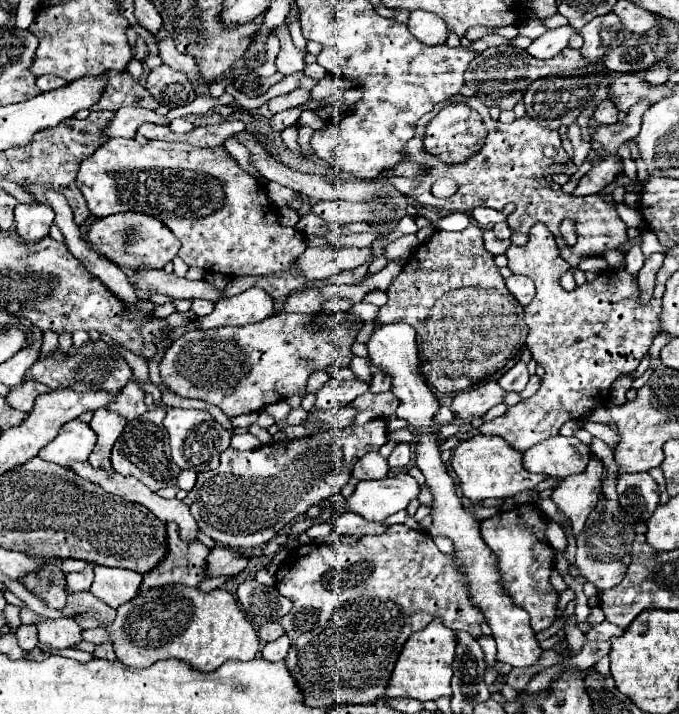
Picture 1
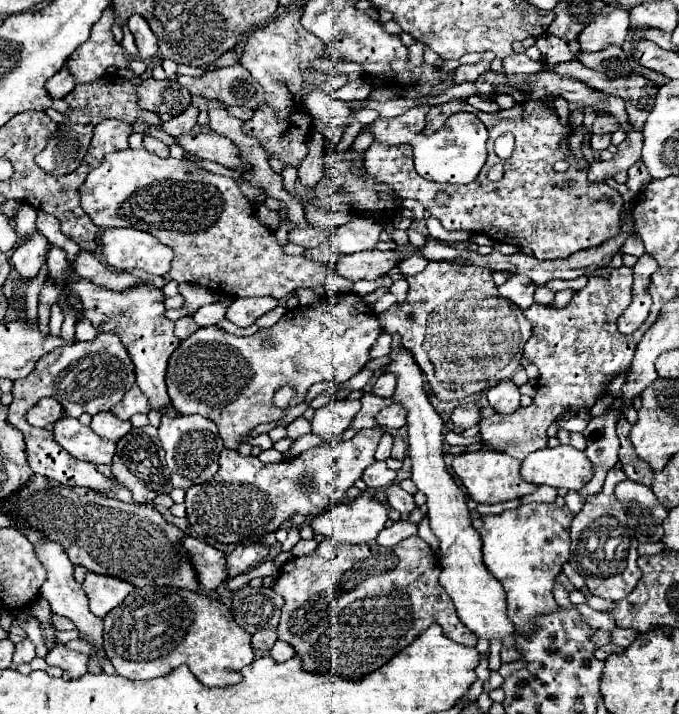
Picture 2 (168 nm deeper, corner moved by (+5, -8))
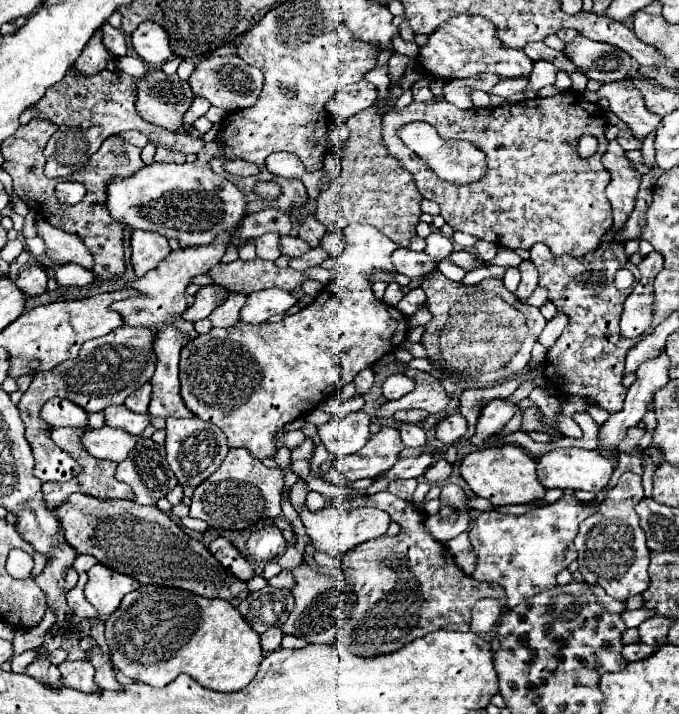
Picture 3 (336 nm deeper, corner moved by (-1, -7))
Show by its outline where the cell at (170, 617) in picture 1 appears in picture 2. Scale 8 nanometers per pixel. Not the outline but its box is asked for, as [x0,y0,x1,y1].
[103,588,253,688]

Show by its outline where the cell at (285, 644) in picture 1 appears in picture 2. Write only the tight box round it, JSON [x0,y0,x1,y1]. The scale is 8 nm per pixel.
[269,640,295,662]

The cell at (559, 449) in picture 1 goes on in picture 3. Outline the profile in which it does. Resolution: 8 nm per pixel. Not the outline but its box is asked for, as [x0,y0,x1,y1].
[537,449,613,493]

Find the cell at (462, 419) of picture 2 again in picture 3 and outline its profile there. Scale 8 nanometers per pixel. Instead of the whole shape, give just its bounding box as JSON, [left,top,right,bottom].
[435,415,467,443]

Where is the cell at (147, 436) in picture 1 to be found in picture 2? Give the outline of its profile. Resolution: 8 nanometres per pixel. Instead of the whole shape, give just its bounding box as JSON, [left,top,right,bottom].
[111,426,173,502]

